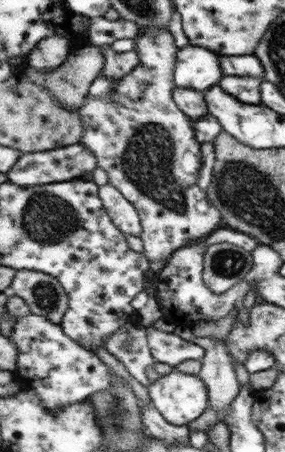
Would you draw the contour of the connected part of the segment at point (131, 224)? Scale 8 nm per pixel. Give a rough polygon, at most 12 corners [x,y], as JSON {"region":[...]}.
{"region":[[113,185],[98,186],[111,221],[141,237],[138,211]]}

